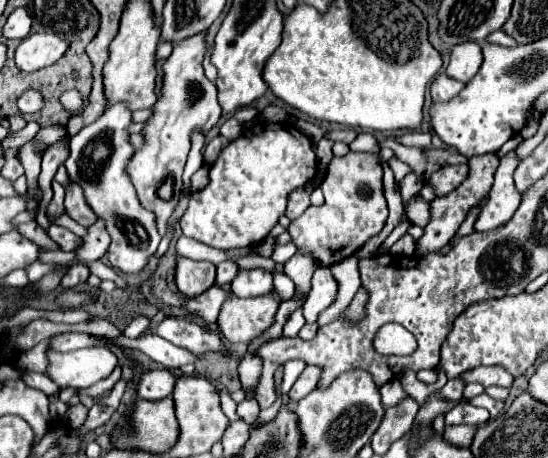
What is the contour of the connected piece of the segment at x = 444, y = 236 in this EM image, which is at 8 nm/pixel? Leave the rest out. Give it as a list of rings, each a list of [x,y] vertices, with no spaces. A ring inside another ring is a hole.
[[[495,154],[489,156],[475,156],[469,158],[469,176],[463,180],[461,186],[457,186],[453,192],[449,192],[447,196],[437,196],[431,202],[431,222],[425,226],[423,236],[417,240],[417,254],[425,256],[431,252],[439,252],[443,246],[447,246],[451,242],[451,238],[455,236],[457,228],[461,226],[461,222],[465,220],[467,212],[471,206],[477,206],[481,200],[485,200],[485,196],[489,194],[489,188],[493,184],[493,172],[499,166],[499,158]]]

